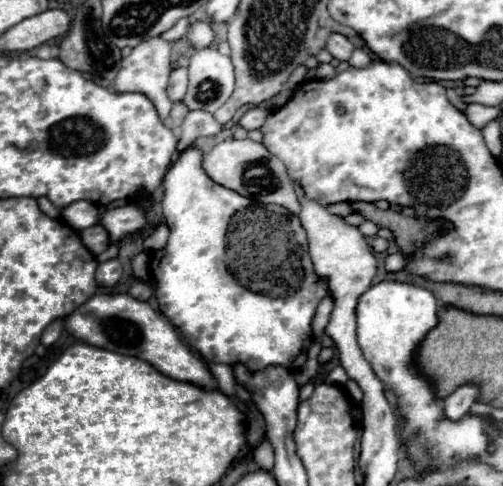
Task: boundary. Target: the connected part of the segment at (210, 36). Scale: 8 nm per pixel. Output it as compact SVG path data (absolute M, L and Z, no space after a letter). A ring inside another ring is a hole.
M196 21L196 23L190 25L190 29L188 29L188 33L184 35L184 39L186 39L186 43L188 43L190 47L194 47L196 51L200 51L200 49L208 49L208 47L212 47L216 35L214 35L210 23Z

